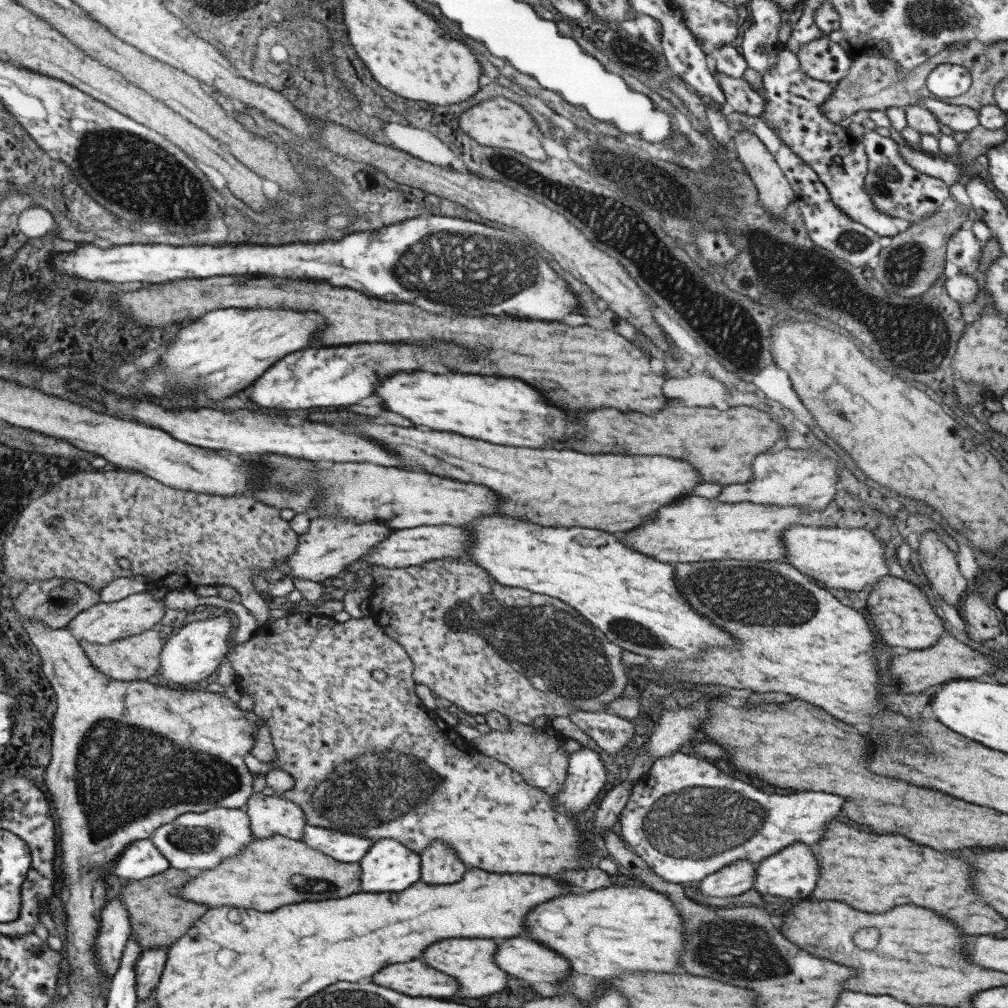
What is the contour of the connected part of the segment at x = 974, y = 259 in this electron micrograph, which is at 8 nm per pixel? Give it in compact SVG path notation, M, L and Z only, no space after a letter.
M969 227L960 228L948 239L946 260L956 264L960 273L973 276L984 253L982 245L983 243L974 236Z

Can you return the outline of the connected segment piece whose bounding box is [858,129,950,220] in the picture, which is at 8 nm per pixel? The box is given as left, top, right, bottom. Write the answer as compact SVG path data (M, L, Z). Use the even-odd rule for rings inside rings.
M865 129L858 142L864 146L868 156L868 175L864 177L864 188L876 210L886 216L918 220L924 214L932 214L947 198L950 198L949 186L943 180L928 176L904 161L898 151L898 143L890 137L884 137L874 130Z

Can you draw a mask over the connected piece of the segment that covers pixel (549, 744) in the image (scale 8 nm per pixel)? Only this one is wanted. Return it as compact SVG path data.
M510 720L510 729L490 731L470 742L478 752L506 764L521 774L529 785L541 788L545 794L552 797L563 790L568 775L570 753L560 745L562 738L565 736L556 731L553 726L536 729L532 723L524 724Z

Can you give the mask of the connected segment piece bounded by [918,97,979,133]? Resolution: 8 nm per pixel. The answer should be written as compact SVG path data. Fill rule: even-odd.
M920 99L918 104L929 112L932 112L945 130L956 132L970 132L979 125L979 110L973 110L968 106L950 105L941 99Z

